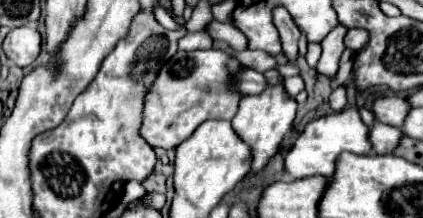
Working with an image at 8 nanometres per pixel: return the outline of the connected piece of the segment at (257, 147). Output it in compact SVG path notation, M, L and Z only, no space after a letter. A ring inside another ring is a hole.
M277 68L264 72L264 78L266 78L266 88L258 96L244 96L240 100L236 116L232 118L232 128L252 148L254 162L252 162L250 172L262 170L266 166L268 158L276 154L282 138L292 128L292 122L296 116L296 100L292 96L288 96L288 92L282 88L282 76Z

